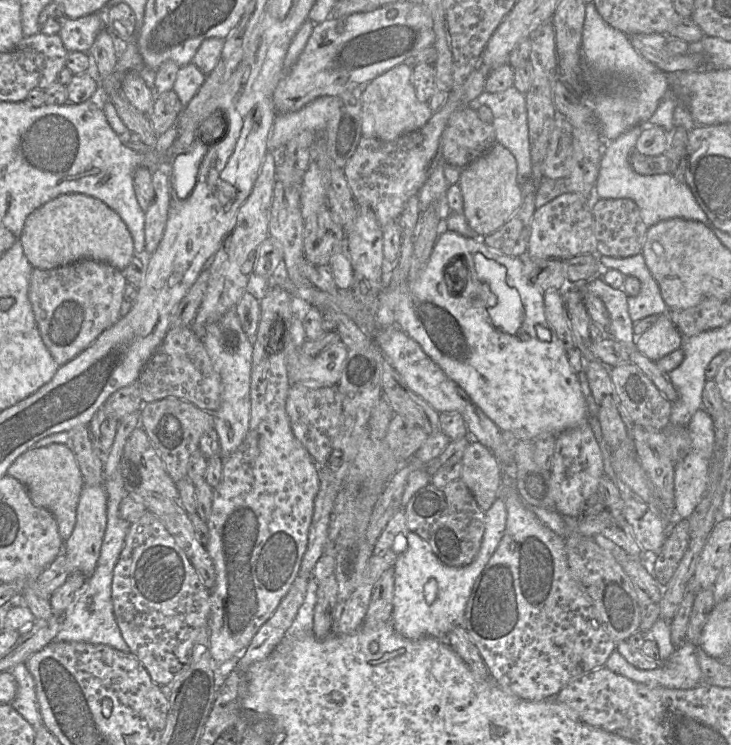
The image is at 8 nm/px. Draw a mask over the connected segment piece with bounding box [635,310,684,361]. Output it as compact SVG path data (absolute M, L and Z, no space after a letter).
M667 313L660 314L655 325L636 337L637 349L652 361L657 361L680 349L683 336Z

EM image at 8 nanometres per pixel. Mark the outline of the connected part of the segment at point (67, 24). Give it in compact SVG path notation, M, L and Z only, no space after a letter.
M93 13L77 19L66 18L58 35L68 52L89 53L103 28L103 16L100 13Z

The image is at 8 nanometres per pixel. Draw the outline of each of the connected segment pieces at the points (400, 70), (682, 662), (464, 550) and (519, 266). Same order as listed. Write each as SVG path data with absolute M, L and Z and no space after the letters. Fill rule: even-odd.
M402 63L379 75L361 88L362 136L393 141L422 128L433 116L427 102L420 102L411 83L413 68Z
M691 642L675 648L665 662L652 670L634 667L616 650L610 654L604 667L637 683L678 690L697 687L702 674L697 660L697 647Z
M460 479L445 487L432 484L418 490L403 507L407 528L425 540L441 563L460 568L476 558L485 530L485 513Z
M447 230L439 236L418 276L405 284L386 280L386 286L383 286L378 299L393 305L395 323L468 394L471 401L506 434L509 441L531 439L547 433L558 436L568 429L589 423L589 408L578 375L570 364L563 342L546 318L544 292L528 279L522 257L502 254L487 246L481 238L465 237ZM476 253L482 253L486 258L503 265L507 284L520 294L524 318L521 328L513 335L496 327L489 317L488 307L496 304L496 296L489 285L478 278L474 262ZM453 261L462 261L465 266L465 271L461 269L457 272L455 282L446 276L446 268Z

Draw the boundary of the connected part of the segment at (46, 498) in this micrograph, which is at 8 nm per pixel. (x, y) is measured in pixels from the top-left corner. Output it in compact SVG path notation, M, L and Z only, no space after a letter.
M63 444L31 448L9 466L7 474L26 487L34 504L48 510L54 516L61 538L67 540L76 523L77 506L84 487L73 450Z

